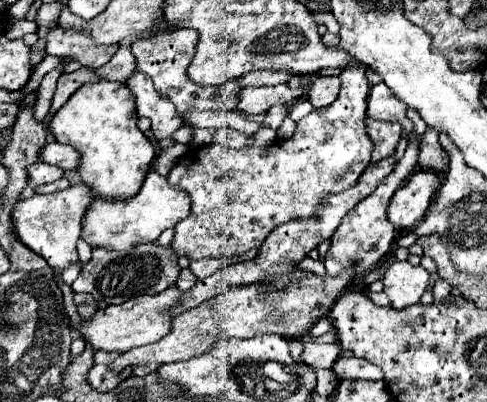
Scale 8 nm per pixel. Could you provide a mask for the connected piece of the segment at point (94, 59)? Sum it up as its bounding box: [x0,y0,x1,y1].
[47,25,117,67]

